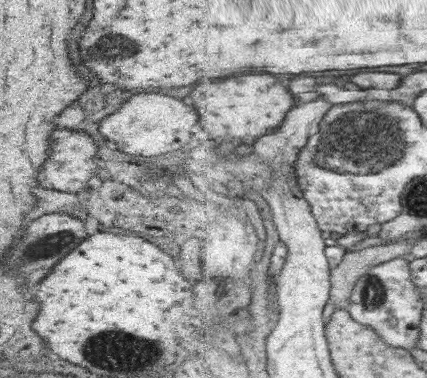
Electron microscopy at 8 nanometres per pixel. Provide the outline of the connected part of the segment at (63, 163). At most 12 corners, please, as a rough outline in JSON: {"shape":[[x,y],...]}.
{"shape":[[82,131],[50,133],[40,188],[79,193],[99,169]]}

